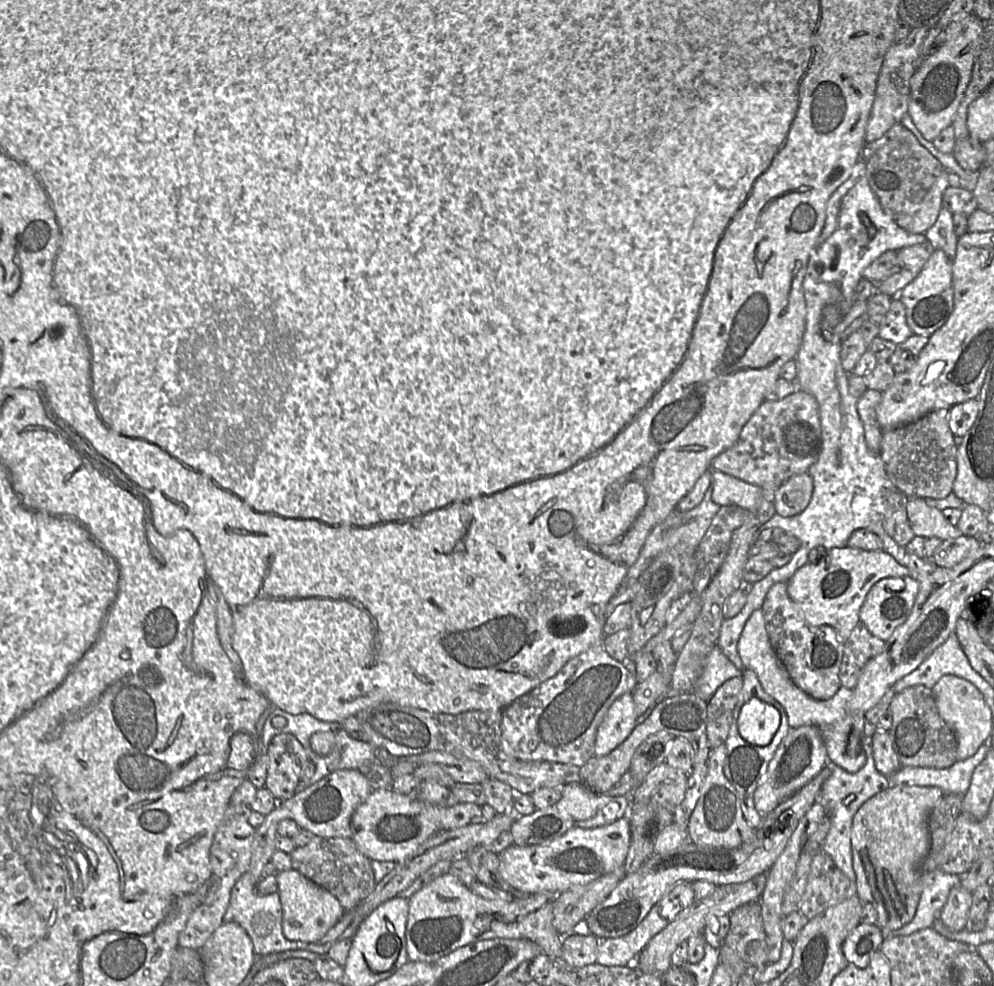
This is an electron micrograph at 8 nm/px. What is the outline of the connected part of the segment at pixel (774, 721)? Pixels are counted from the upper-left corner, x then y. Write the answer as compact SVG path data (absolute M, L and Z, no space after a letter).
M752 697L742 706L737 725L744 740L763 746L771 742L780 721L780 713L775 707Z

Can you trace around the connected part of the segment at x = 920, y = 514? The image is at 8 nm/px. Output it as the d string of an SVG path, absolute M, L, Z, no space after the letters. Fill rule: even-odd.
M923 498L909 500L907 516L915 536L942 541L962 536L957 527L946 521L940 510L928 506Z

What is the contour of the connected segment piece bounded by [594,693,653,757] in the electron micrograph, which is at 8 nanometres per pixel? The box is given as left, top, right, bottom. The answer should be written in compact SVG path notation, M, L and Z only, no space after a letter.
M625 693L616 699L597 729L594 756L603 757L609 754L630 735L636 725L642 723L650 715L652 710L653 708L649 708L643 715L636 717L632 693Z

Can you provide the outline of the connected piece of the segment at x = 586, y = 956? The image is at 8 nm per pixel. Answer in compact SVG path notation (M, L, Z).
M575 931L562 938L561 958L572 967L583 967L596 963L598 956L597 937Z

